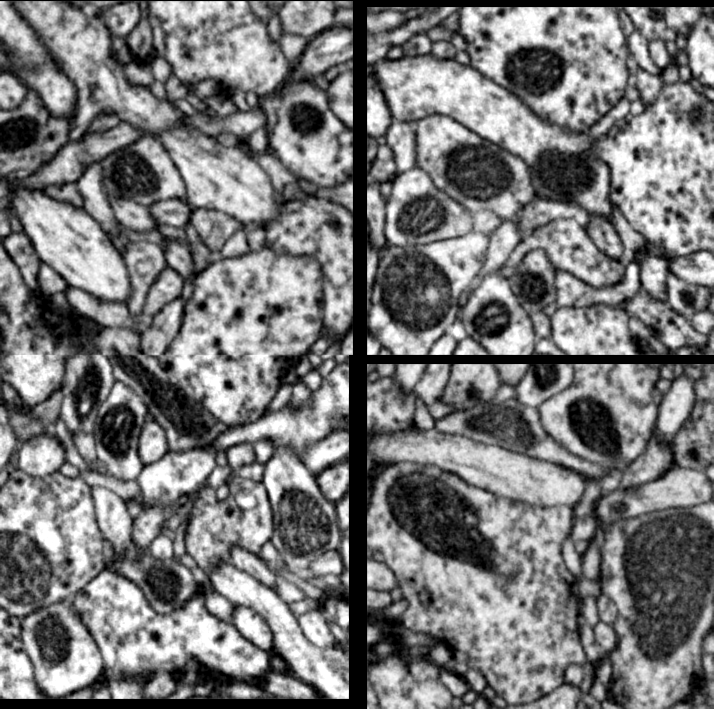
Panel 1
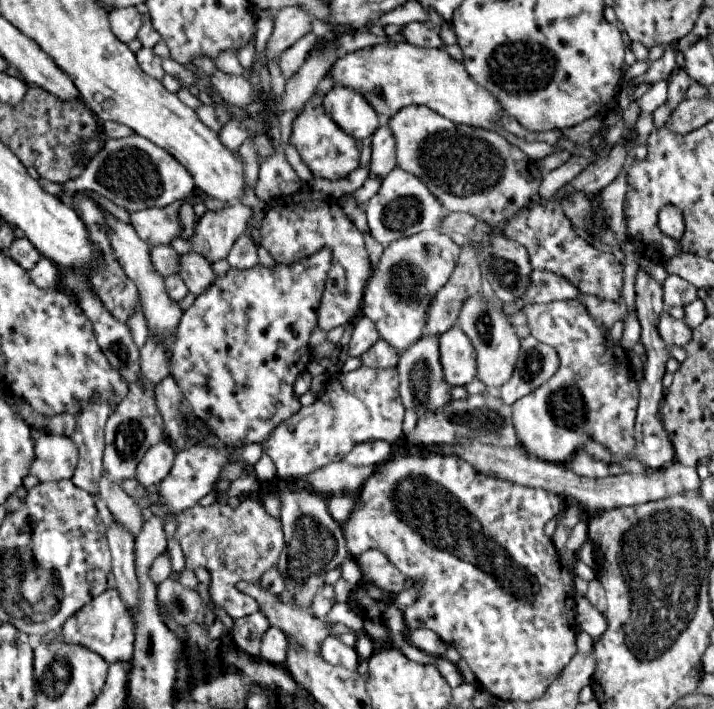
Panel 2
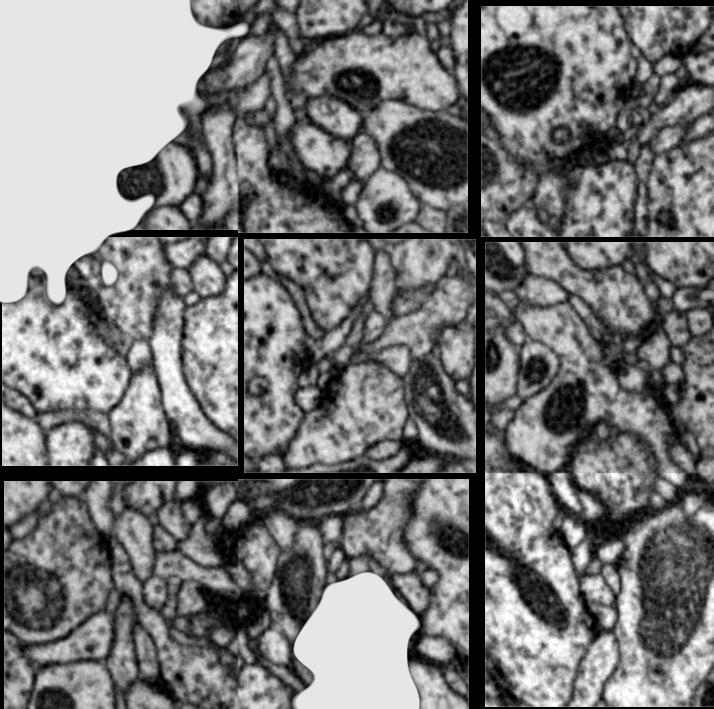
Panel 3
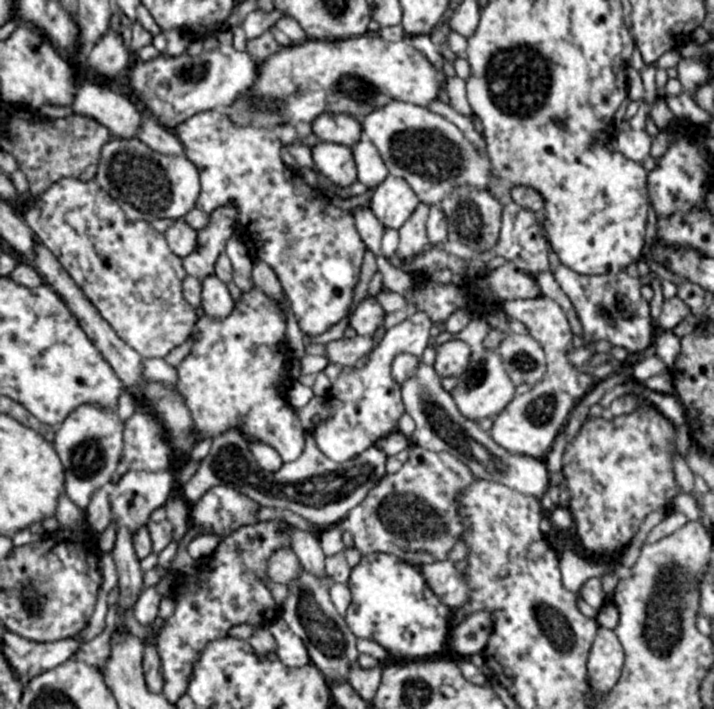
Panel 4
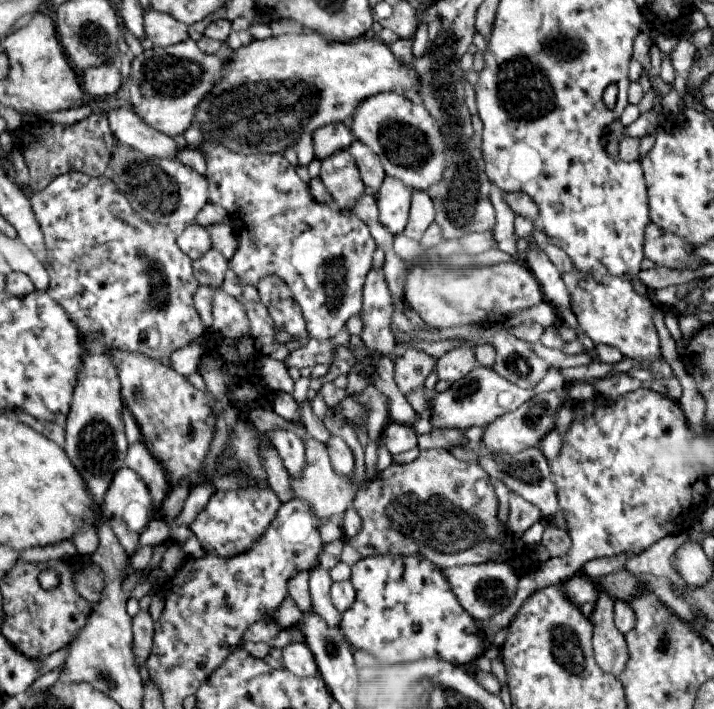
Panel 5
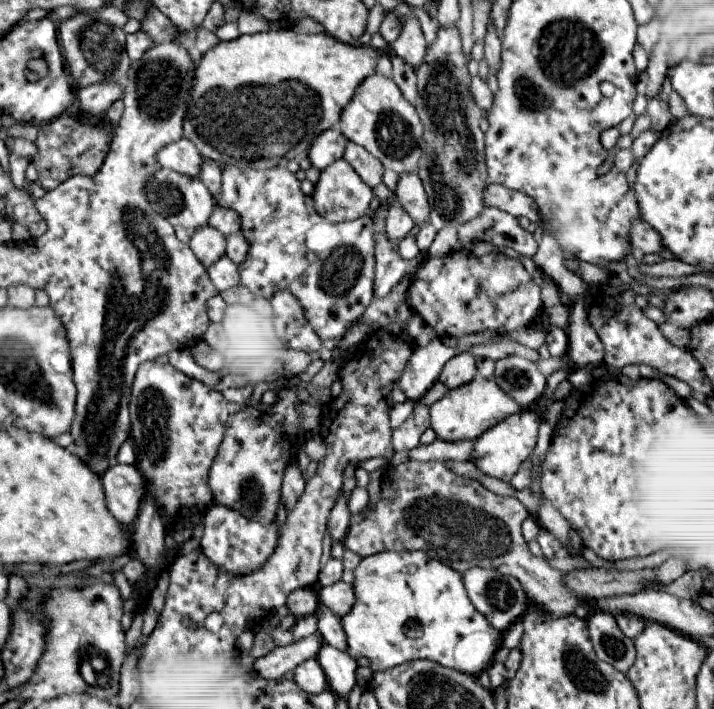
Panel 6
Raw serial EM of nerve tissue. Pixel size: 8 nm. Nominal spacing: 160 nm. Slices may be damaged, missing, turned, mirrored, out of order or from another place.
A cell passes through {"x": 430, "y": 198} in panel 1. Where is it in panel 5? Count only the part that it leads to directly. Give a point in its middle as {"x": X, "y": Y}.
{"x": 393, "y": 197}

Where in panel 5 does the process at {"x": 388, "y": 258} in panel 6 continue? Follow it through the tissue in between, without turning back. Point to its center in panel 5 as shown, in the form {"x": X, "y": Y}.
{"x": 377, "y": 306}

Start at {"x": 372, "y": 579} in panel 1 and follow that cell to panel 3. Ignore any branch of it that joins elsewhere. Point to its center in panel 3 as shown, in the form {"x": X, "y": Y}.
{"x": 417, "y": 597}

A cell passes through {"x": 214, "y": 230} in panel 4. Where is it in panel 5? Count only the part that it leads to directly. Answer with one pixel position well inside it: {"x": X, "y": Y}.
{"x": 210, "y": 270}

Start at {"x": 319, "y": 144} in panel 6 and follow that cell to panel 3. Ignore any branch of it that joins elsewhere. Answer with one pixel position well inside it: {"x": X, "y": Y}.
{"x": 338, "y": 120}

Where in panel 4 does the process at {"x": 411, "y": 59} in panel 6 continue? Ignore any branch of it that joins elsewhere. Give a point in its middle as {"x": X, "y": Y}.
{"x": 383, "y": 6}

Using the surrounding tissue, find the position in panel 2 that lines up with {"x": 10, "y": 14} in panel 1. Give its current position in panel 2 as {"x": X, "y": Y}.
{"x": 15, "y": 14}

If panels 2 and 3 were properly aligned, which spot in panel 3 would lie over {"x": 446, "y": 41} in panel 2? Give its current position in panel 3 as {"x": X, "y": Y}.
{"x": 437, "y": 37}

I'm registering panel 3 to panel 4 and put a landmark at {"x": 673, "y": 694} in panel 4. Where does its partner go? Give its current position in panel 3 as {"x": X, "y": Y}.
{"x": 681, "y": 691}

